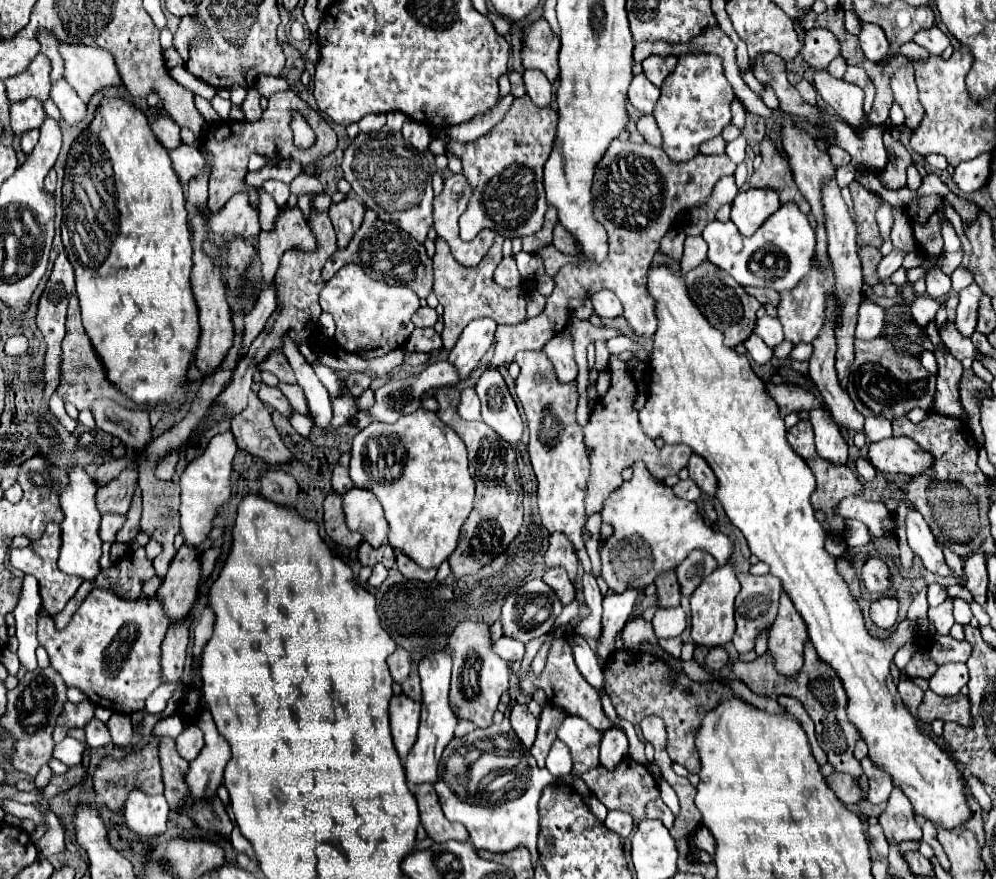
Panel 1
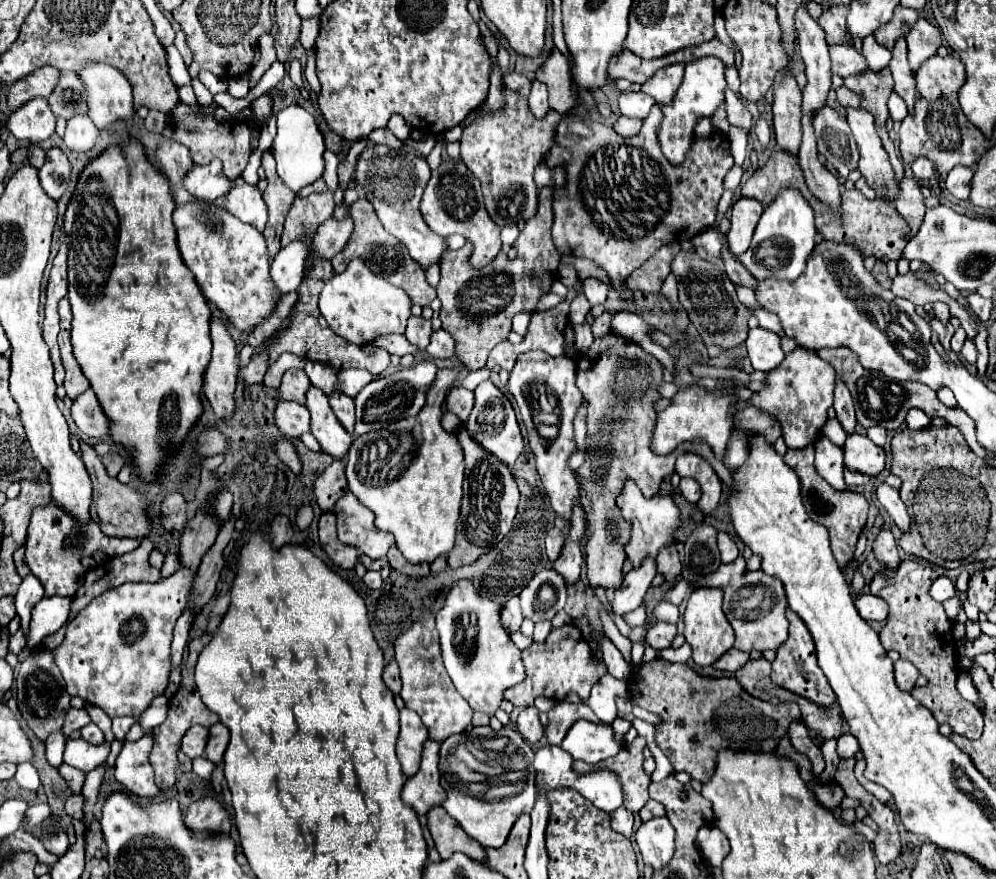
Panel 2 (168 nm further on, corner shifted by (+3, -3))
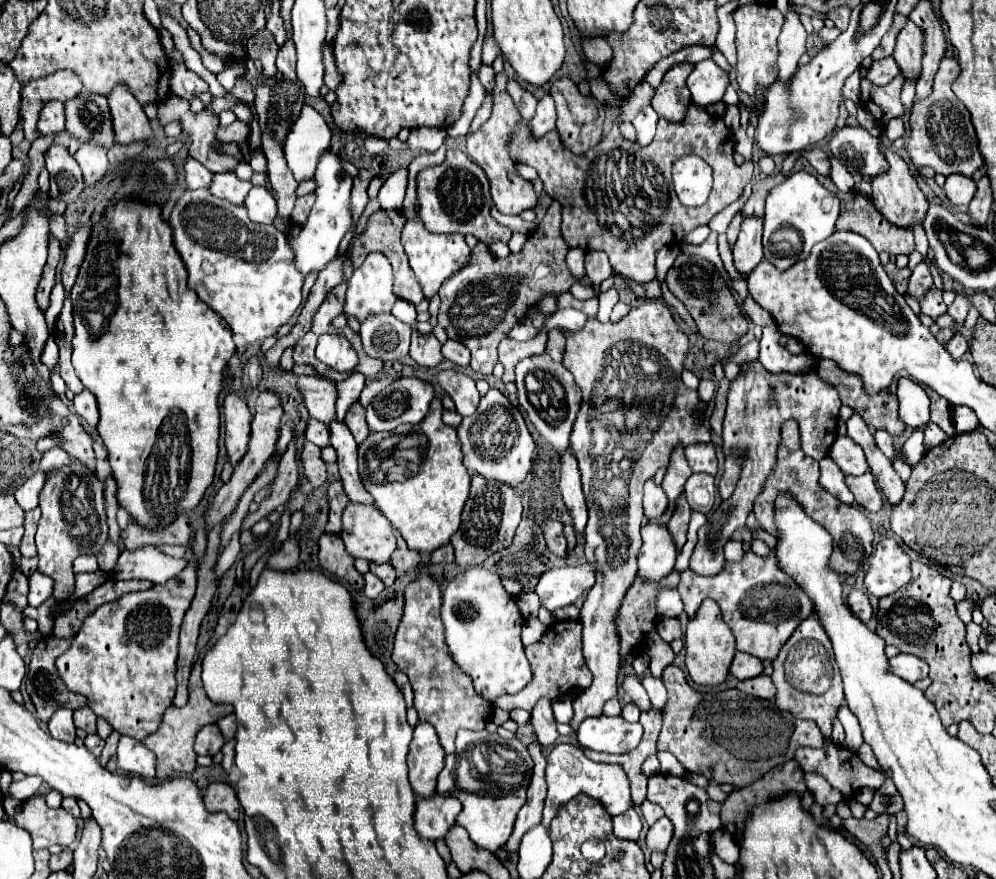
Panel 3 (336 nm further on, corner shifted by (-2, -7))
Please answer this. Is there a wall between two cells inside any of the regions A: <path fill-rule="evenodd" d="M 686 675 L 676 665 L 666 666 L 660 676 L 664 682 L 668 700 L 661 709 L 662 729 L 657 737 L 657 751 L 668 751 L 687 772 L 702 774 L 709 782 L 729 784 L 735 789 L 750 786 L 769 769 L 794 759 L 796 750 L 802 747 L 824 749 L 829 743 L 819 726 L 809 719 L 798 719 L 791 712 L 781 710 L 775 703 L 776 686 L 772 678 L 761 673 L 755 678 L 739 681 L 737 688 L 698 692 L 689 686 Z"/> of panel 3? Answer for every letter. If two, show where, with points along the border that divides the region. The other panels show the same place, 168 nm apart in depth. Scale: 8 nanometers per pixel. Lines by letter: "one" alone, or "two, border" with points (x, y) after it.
A: two, border (736, 688), (758, 697), (774, 700)

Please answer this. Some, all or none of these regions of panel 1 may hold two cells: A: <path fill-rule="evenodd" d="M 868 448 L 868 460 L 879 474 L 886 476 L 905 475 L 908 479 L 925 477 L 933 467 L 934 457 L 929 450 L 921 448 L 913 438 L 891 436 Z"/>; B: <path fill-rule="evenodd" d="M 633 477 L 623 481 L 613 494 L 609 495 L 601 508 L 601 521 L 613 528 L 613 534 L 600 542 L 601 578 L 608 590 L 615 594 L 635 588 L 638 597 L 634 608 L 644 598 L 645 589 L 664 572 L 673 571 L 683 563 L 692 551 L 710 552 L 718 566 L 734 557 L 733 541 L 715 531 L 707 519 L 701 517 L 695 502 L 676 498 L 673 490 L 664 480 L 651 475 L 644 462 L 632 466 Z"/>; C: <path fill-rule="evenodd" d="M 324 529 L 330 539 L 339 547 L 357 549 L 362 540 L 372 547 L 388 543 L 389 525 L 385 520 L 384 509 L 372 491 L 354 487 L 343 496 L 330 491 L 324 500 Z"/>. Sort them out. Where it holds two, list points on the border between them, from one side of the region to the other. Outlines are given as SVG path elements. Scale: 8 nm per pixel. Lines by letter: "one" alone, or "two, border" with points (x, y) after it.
A: one
B: one
C: two, border (343, 496), (341, 501), (345, 522), (352, 530), (359, 533), (362, 539)

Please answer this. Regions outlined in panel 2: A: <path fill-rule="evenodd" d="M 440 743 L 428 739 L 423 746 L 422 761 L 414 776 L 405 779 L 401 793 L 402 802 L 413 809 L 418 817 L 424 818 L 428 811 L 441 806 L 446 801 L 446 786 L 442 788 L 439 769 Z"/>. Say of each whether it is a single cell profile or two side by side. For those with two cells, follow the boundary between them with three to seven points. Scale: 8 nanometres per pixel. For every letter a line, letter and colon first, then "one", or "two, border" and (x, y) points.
A: one

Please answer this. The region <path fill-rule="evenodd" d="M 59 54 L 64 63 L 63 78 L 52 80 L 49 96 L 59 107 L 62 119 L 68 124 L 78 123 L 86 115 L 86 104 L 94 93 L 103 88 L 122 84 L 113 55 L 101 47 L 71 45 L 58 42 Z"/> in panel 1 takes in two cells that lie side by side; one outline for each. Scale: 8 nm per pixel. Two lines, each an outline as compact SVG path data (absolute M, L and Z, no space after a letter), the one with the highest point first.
M59 42L58 50L64 63L63 78L73 87L78 97L82 99L85 104L87 104L92 95L99 92L99 90L122 84L113 55L111 55L110 51L106 51L101 47L87 47L87 45L75 44L65 45L65 43Z
M64 78L52 80L49 96L59 107L62 119L68 124L78 123L86 115L86 104Z

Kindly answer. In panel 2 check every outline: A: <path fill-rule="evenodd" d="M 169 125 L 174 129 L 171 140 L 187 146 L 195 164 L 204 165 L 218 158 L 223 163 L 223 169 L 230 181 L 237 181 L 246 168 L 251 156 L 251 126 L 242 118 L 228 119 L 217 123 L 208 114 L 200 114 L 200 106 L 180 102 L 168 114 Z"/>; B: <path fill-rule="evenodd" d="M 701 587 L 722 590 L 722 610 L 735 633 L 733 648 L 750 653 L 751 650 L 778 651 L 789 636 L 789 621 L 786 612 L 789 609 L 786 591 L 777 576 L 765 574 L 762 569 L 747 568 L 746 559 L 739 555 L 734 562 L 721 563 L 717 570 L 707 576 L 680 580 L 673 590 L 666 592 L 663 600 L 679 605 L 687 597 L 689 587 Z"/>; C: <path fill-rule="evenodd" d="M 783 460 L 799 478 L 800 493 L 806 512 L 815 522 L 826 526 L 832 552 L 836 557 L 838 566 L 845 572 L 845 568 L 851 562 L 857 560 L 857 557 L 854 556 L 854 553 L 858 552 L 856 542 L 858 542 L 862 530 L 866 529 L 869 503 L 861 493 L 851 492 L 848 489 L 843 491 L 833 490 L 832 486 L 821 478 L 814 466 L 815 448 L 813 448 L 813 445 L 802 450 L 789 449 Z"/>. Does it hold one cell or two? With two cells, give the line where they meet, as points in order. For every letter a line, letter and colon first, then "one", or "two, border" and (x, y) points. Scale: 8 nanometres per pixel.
A: one
B: one
C: one

